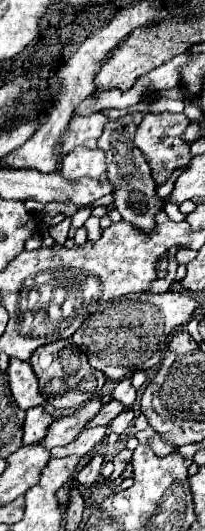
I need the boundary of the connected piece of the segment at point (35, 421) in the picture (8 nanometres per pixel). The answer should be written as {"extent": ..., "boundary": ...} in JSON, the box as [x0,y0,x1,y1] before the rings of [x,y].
{"extent":[23,405,53,445],"boundary":[[[43,405],[29,409],[25,425],[23,425],[23,445],[41,441],[41,437],[45,437],[47,429],[49,429],[49,421],[53,421],[53,417],[45,411]]]}

